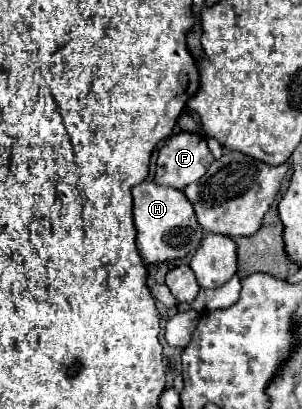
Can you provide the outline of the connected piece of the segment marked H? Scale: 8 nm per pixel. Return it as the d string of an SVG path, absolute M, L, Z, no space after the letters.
M142 181L132 189L134 197L134 227L138 231L138 253L146 263L168 263L194 253L204 237L202 227L196 221L194 207L184 191L156 185L154 181Z

